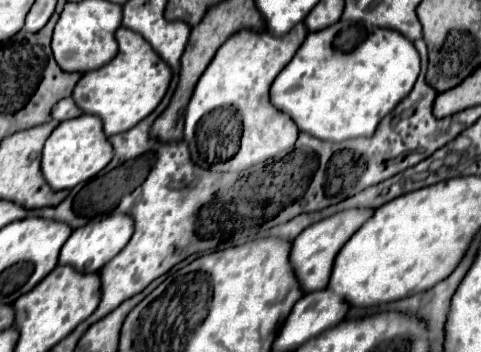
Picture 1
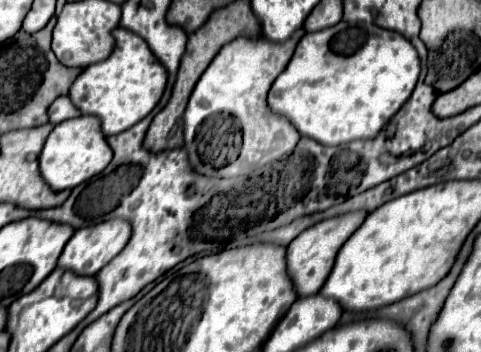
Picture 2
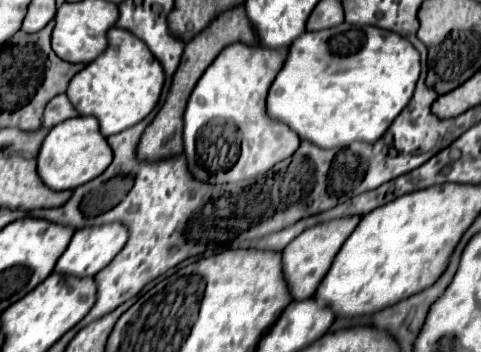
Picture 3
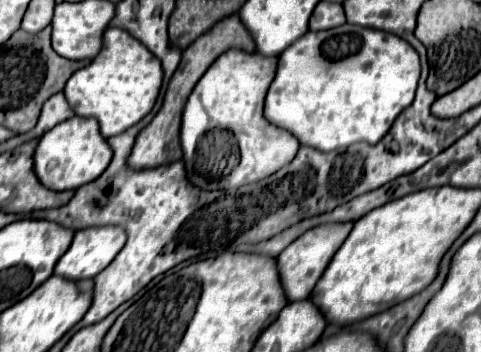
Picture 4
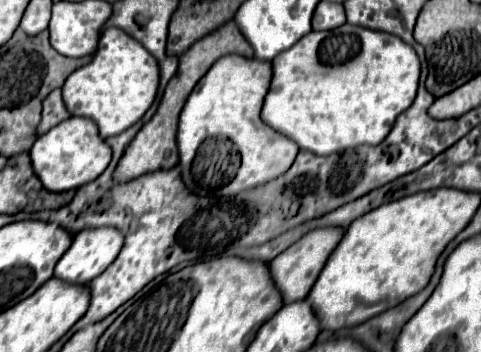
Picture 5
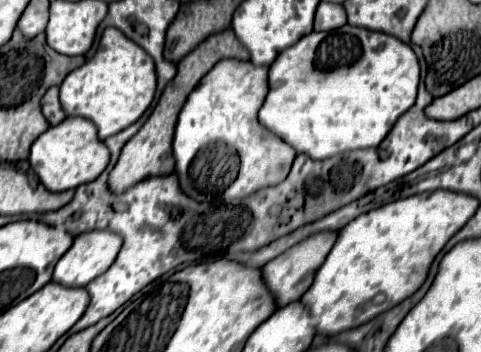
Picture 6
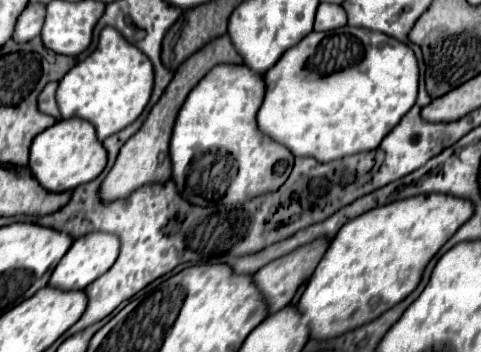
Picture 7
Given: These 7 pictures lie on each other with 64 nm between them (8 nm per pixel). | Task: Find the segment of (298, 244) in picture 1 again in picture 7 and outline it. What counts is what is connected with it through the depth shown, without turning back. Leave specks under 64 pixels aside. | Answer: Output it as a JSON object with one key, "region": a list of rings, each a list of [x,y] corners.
{"region":[[[316,240],[316,244],[306,244],[304,248],[296,248],[296,252],[288,252],[288,256],[280,256],[280,260],[272,260],[272,264],[266,264],[264,268],[260,268],[260,272],[254,274],[254,282],[260,288],[260,292],[264,294],[270,314],[278,312],[280,308],[290,304],[290,300],[294,298],[298,288],[310,280],[314,268],[322,260],[328,246],[330,246],[330,240]]]}

